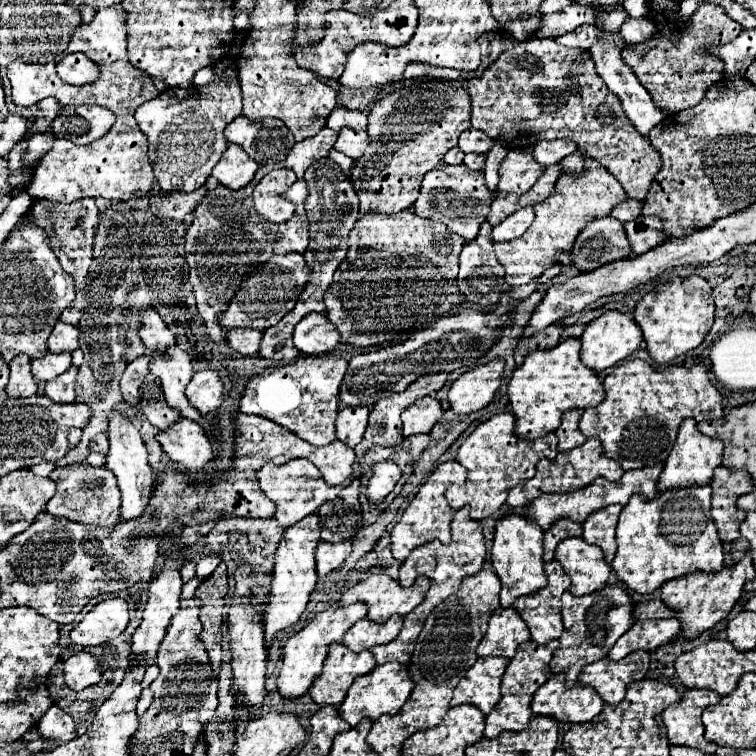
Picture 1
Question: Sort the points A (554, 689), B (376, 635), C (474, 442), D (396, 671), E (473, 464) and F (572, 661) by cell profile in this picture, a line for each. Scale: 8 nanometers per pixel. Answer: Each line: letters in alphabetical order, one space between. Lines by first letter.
A
B
C E
D
F

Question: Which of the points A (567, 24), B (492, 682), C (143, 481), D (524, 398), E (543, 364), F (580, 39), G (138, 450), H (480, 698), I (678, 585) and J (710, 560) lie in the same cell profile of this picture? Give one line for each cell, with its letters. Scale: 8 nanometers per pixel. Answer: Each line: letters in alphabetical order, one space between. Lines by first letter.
A
B H
C G
D E
F
I
J

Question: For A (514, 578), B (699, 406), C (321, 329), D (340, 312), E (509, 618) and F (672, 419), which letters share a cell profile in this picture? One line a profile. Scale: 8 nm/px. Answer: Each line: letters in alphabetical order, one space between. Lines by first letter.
A
B F
C
D
E

